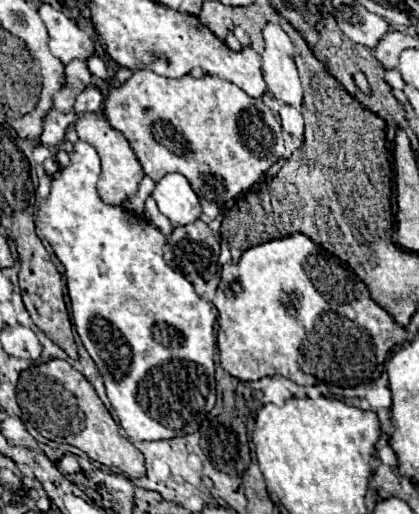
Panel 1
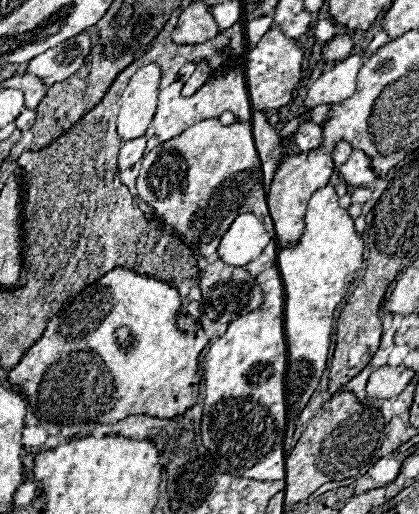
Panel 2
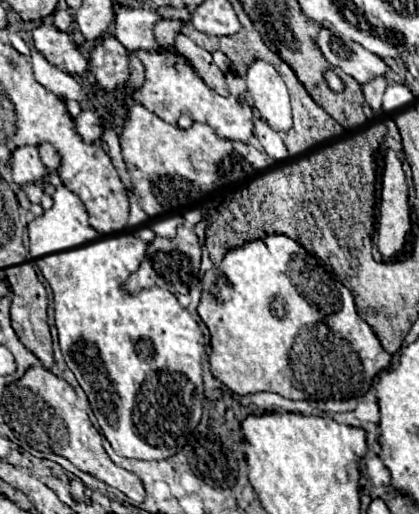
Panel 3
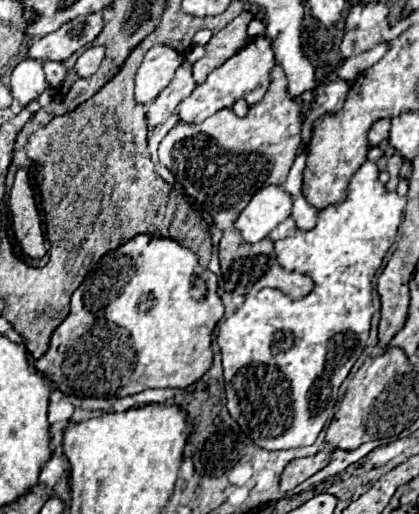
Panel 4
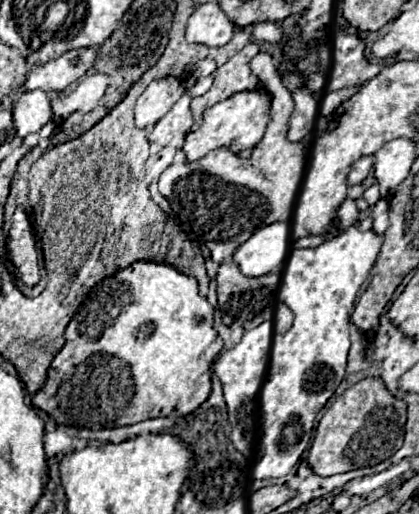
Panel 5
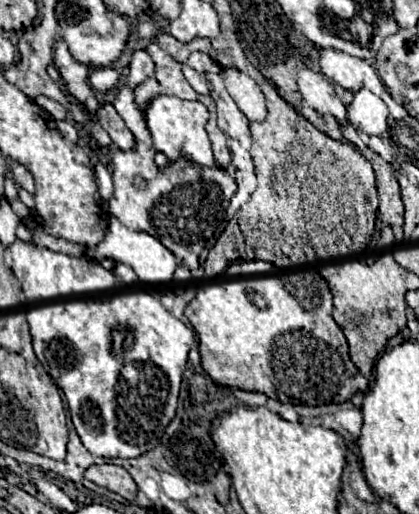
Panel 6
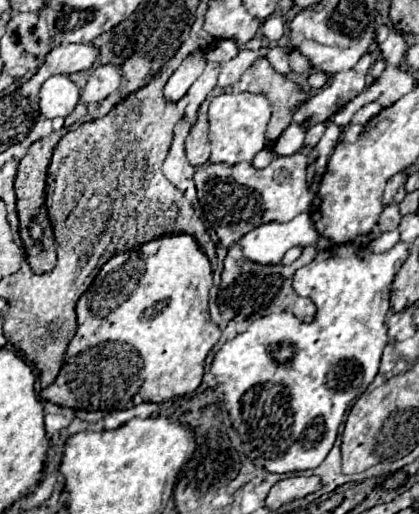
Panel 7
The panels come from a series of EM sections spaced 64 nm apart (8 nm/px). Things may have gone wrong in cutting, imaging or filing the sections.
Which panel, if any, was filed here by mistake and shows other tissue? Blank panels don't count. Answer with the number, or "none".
none

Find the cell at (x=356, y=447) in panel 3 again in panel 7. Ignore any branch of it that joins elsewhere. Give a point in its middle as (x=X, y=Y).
(x=118, y=482)

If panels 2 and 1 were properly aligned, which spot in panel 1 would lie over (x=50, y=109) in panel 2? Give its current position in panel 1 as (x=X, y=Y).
(x=369, y=72)

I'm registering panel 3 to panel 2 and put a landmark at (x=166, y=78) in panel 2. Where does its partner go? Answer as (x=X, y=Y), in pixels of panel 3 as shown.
(x=243, y=70)

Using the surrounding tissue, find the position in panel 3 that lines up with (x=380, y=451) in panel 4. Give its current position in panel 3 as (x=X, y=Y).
(x=46, y=460)

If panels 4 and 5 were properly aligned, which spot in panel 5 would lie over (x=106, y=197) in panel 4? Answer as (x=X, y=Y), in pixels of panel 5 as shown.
(x=102, y=227)

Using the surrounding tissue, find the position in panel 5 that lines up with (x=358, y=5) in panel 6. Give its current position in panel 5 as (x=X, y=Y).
(x=44, y=10)

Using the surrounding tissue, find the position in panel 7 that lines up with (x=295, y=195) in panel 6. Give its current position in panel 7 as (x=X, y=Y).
(x=123, y=179)

